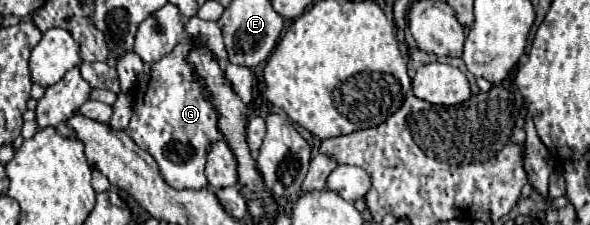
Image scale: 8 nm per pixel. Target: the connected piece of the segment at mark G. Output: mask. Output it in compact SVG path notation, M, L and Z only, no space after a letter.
M192 40L180 42L168 56L146 66L144 76L150 76L150 80L146 90L134 100L134 112L126 128L128 136L142 150L154 156L160 164L160 172L164 172L164 180L168 180L168 184L176 190L208 186L204 176L206 156L212 144L224 138L218 128L220 114L214 108L212 96L208 94L196 68L186 60L192 48L196 48Z

